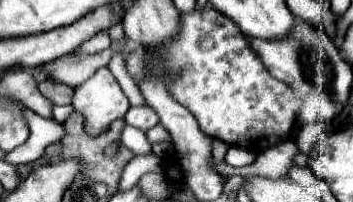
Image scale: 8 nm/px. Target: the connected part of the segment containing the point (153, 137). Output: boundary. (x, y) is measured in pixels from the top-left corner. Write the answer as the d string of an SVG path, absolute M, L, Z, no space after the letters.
M158 124L154 128L148 130L146 132L146 136L152 144L158 143L160 141L172 141L170 134L164 127L162 127L161 124Z

